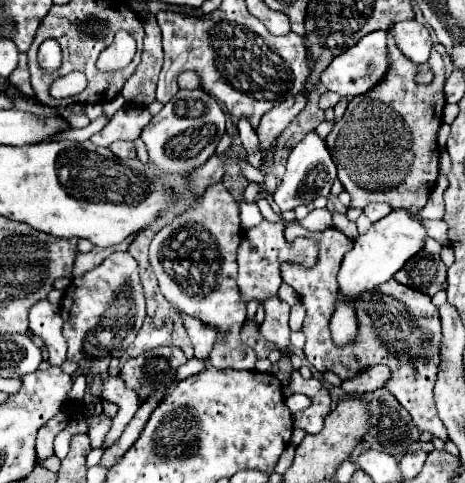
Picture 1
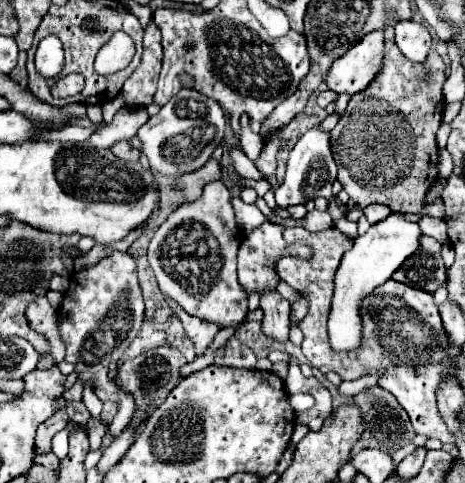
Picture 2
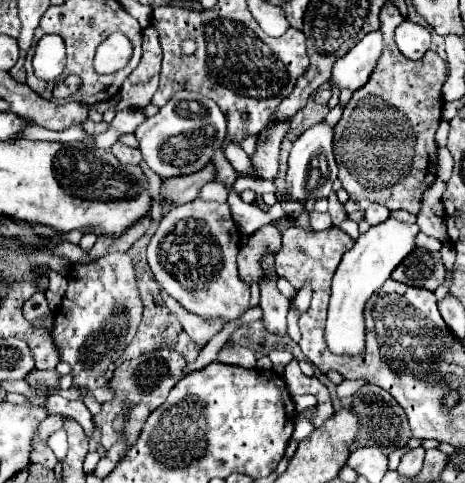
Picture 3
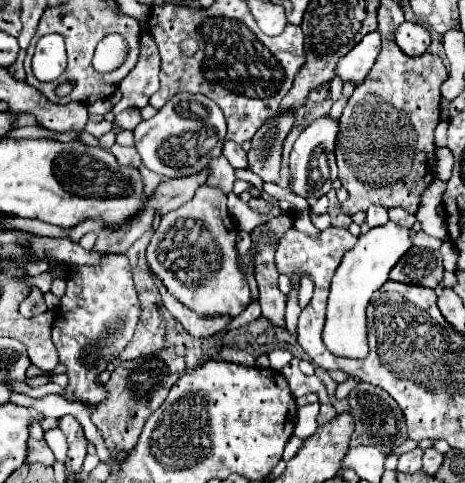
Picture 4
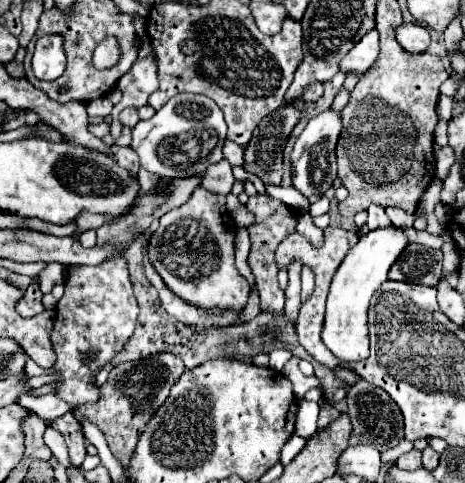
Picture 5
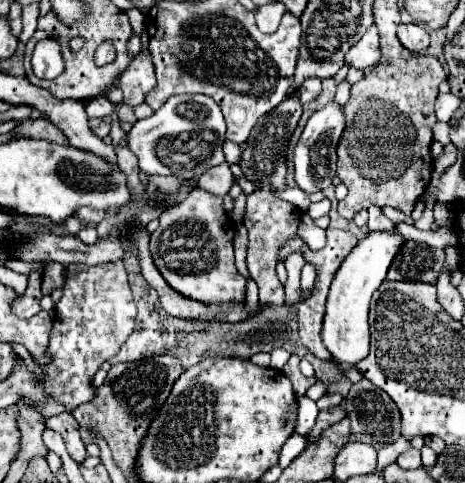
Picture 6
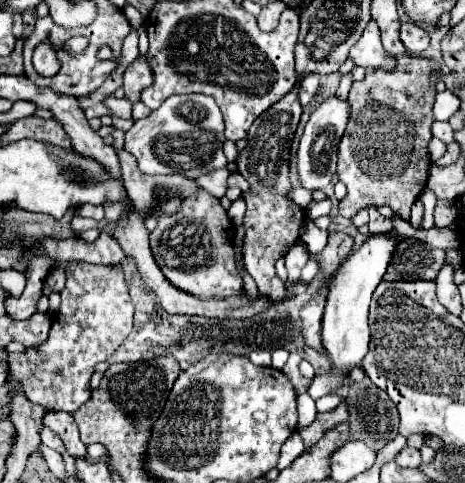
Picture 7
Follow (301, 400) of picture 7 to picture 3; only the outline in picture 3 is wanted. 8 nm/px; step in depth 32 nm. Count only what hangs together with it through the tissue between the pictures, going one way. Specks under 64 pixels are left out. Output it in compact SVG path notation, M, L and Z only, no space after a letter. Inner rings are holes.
M314 406L300 412L296 422L294 422L294 436L292 436L294 440L300 442L300 440L304 440L304 438L310 436L310 432L314 430L314 424L306 418L306 415L315 412L315 410L316 407Z

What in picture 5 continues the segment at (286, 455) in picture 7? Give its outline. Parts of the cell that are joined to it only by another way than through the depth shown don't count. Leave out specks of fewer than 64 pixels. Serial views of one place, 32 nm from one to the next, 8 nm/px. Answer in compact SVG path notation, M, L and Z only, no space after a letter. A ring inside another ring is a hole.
M292 434L290 436L290 440L284 444L284 448L282 448L282 456L280 456L280 462L282 462L282 466L286 466L288 462L292 462L294 460L294 456L299 454L300 451L304 448L306 440L298 434Z

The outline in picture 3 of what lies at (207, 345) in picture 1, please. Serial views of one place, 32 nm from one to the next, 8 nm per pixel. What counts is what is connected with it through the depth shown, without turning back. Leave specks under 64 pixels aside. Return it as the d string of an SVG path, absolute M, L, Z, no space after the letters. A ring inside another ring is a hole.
M162 290L162 300L166 304L166 308L182 322L186 334L196 340L200 346L204 346L216 332L220 332L224 328L224 320L204 320L192 312L188 312L184 306L180 306L172 296L168 296L164 290Z

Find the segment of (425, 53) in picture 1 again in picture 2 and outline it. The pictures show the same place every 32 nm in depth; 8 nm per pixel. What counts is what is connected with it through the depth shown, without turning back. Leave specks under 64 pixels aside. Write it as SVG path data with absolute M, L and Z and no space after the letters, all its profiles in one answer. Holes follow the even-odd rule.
M412 20L396 24L396 46L408 60L424 62L430 44L432 44L430 32L422 24Z

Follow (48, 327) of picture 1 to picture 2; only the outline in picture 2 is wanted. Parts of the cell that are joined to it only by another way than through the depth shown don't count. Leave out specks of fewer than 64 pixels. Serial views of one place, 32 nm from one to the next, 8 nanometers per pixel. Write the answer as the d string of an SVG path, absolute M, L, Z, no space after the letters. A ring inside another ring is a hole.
M36 296L28 308L26 308L26 318L30 322L30 326L48 336L50 338L50 346L52 346L52 356L56 358L56 364L64 360L64 344L60 344L60 336L56 332L58 328L58 320L56 320L56 310L48 304L46 296Z

